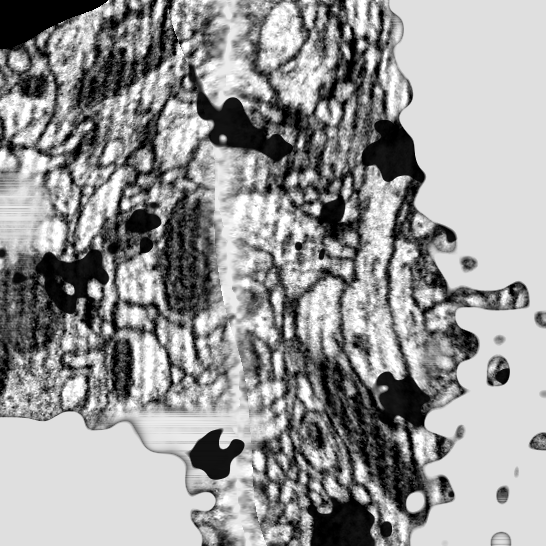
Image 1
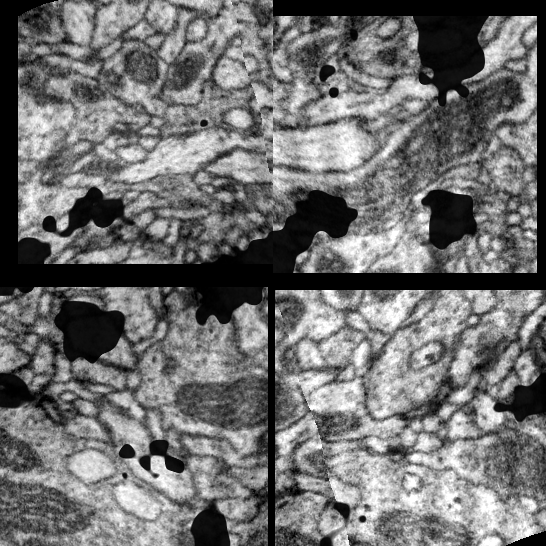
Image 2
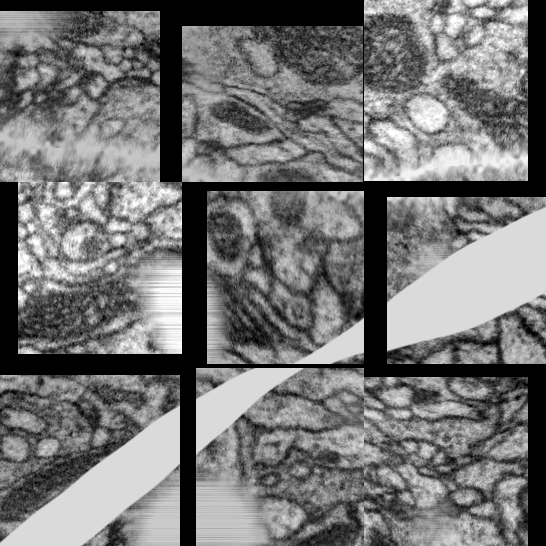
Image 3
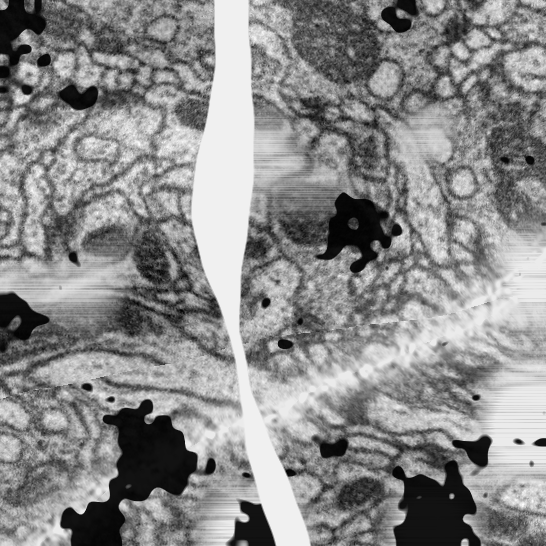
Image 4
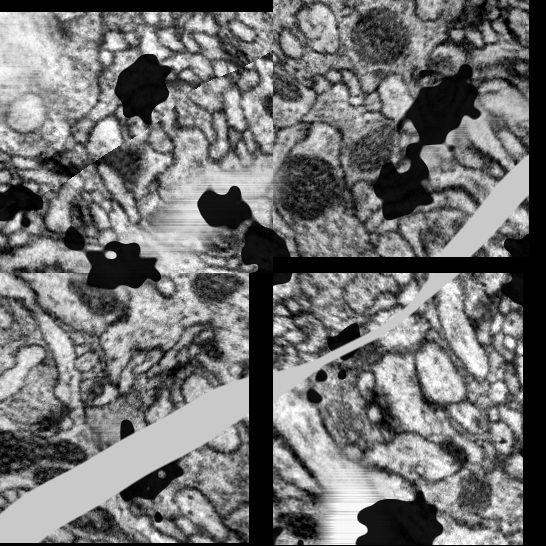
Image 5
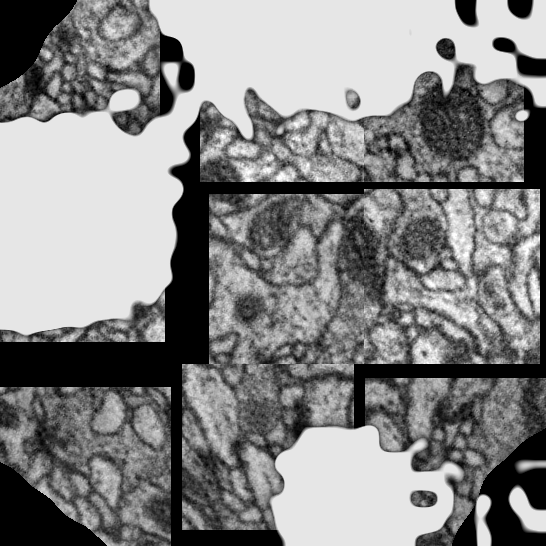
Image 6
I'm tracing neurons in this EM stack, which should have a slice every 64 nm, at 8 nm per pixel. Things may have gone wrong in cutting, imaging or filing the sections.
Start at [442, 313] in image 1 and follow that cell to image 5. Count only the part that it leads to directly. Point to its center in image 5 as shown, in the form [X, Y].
[218, 292]

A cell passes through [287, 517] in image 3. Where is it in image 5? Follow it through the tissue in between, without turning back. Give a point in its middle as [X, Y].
[193, 504]

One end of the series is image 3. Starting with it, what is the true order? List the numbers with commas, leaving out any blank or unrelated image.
3, 2, 4, 1, 6, 5

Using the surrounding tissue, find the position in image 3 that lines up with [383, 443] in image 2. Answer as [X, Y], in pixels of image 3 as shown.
[192, 79]

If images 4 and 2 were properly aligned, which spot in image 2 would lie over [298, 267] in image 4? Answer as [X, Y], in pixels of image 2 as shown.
[239, 351]

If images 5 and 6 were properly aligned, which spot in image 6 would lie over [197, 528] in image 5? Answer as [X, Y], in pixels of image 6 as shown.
[96, 499]

